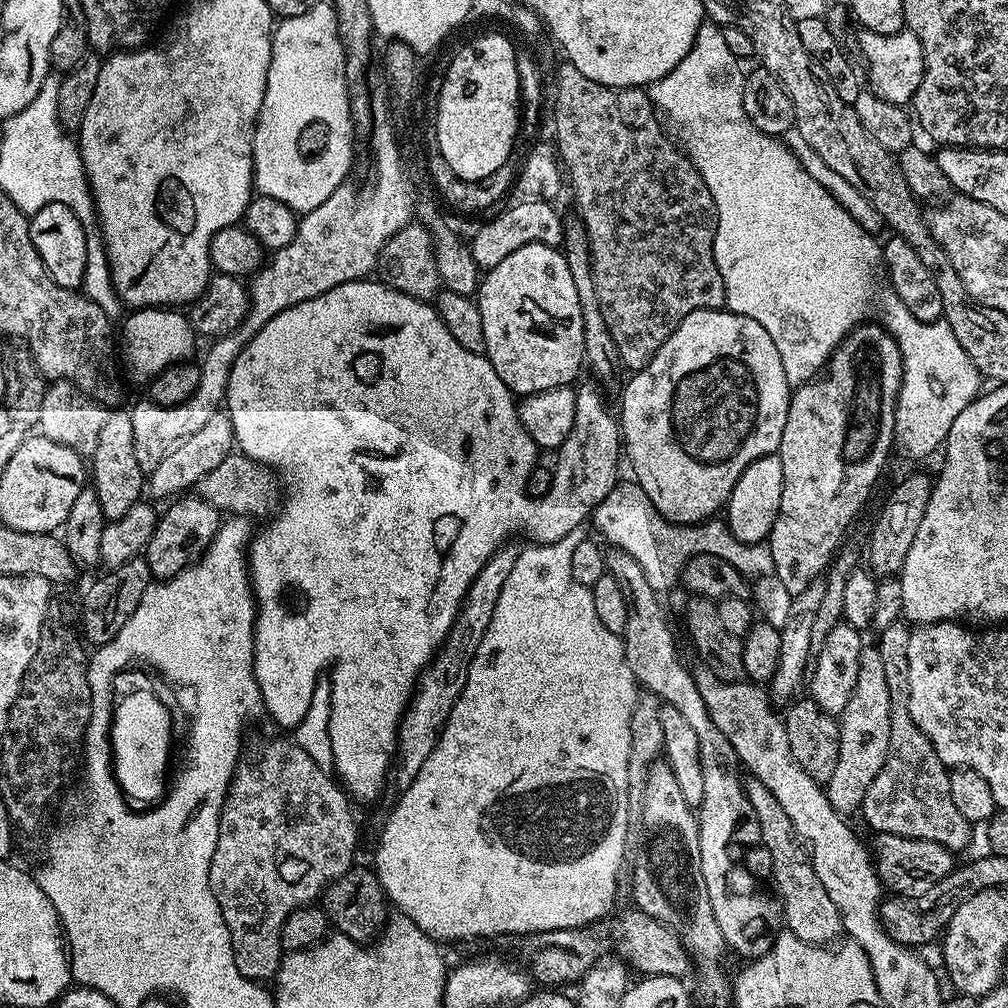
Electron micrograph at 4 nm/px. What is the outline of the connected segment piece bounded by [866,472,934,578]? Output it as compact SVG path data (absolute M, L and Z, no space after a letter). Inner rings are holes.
M912 472L892 493L889 504L880 512L880 517L872 524L872 537L868 540L867 567L877 577L899 577L902 566L906 562L906 554L910 554L910 546L914 542L914 534L918 534L918 526L922 522L922 514L926 514L926 506L932 497L934 480L924 472Z

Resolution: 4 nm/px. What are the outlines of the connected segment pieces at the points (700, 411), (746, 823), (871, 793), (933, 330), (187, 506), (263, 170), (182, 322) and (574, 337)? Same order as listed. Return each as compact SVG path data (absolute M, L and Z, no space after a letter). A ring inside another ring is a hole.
M718 308L694 310L694 314L686 314L686 318L682 318L682 322L674 330L674 334L670 334L670 338L666 338L666 342L662 342L658 354L654 354L651 362L641 372L631 373L630 379L632 381L629 384L627 381L622 388L624 397L620 400L620 412L618 408L622 448L626 453L627 463L628 460L632 463L632 472L636 475L633 476L635 483L640 484L642 490L646 490L650 502L654 502L657 510L672 524L699 524L713 519L719 513L716 511L719 508L721 511L727 505L730 494L734 490L738 478L742 478L744 471L758 458L780 451L782 430L786 430L786 414L790 410L793 389L786 378L786 370L782 370L782 354L778 354L778 346L774 346L770 334L766 334L766 330L762 330L762 326L758 326L758 322L754 322L754 318L746 318L739 316L737 312Z
M609 547L604 553L606 572L617 579L622 594L628 603L628 621L623 632L624 657L634 674L637 685L655 694L664 704L674 706L686 718L686 723L694 729L698 737L698 756L702 758L702 776L706 778L702 802L698 809L698 846L702 858L702 878L706 878L706 894L710 894L710 906L714 906L714 918L718 922L718 930L722 930L722 938L729 949L732 948L744 958L765 956L772 949L774 933L782 924L780 897L772 879L772 859L770 850L762 842L762 830L758 826L758 818L754 814L754 806L750 806L750 798L745 781L739 780L742 765L736 757L736 751L730 746L730 738L714 726L714 718L710 718L710 710L706 710L706 702L696 685L695 675L680 661L680 652L676 649L676 638L672 634L664 618L664 610L660 606L661 597L646 582L646 574L642 574L642 566L626 554L626 550Z
M897 622L886 626L886 630L878 633L878 647L882 654L882 666L886 673L886 687L890 689L890 746L886 750L886 762L882 770L878 770L878 778L870 782L870 790L866 790L866 798L862 805L864 820L873 828L873 833L894 834L905 836L915 840L926 842L938 842L938 846L949 848L953 854L960 851L972 840L973 825L968 823L958 809L954 807L954 801L950 798L950 772L940 761L930 738L922 734L922 730L910 716L910 638L912 632L909 625Z
M885 296L878 320L896 340L904 359L904 377L896 399L896 422L903 431L905 428L912 432L916 428L916 436L920 439L916 448L928 456L945 443L950 426L954 426L954 418L981 395L982 377L974 362L970 362L966 350L962 350L958 338L954 338L954 330L950 330L947 320L941 318L929 324L918 322L918 318L900 304L897 296Z
M184 494L173 499L172 504L156 521L156 529L142 556L148 562L148 569L157 581L167 582L172 576L179 576L191 564L195 564L212 547L212 539L222 523L222 514L210 502L195 494Z
M318 2L310 10L306 10L306 14L298 14L297 16L283 17L275 25L272 34L272 61L270 62L270 70L268 71L268 82L266 84L266 94L264 95L264 101L262 102L262 110L260 116L256 120L256 132L252 136L252 167L254 169L254 188L261 196L269 196L275 200L281 200L286 206L290 206L292 211L297 214L303 214L314 210L314 206L322 206L322 202L326 202L326 198L330 198L330 194L334 194L334 190L338 190L340 184L345 183L349 179L348 171L352 168L352 140L354 141L354 129L352 126L352 115L350 114L350 106L348 105L348 83L344 77L344 48L340 44L340 29L336 22L336 9L331 3L324 4L324 2Z
M168 306L159 308L137 308L129 311L124 320L124 352L128 355L128 364L132 367L132 376L136 380L150 382L162 370L172 364L182 364L196 348L198 333L192 327L191 319L180 310Z
M527 244L522 250L514 250L510 258L502 258L498 266L487 269L479 281L479 289L474 296L478 310L482 314L482 334L484 335L484 352L486 358L494 366L500 382L508 387L509 393L517 397L533 396L535 392L545 392L551 388L562 388L573 383L572 379L579 374L584 364L584 327L582 326L582 310L578 302L578 290L574 290L574 278L570 278L570 266L566 262L563 251L545 244Z

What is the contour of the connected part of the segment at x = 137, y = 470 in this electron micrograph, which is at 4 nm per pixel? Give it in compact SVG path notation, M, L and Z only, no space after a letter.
M109 411L102 435L98 438L98 450L90 457L90 480L98 494L105 521L122 518L135 504L141 503L146 492L146 473L138 466L134 455L134 422L131 411Z

